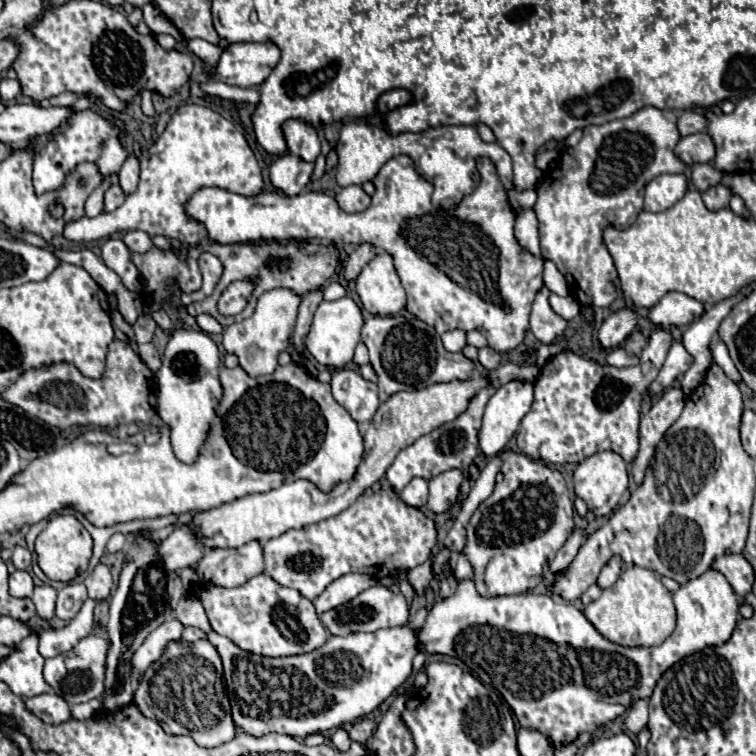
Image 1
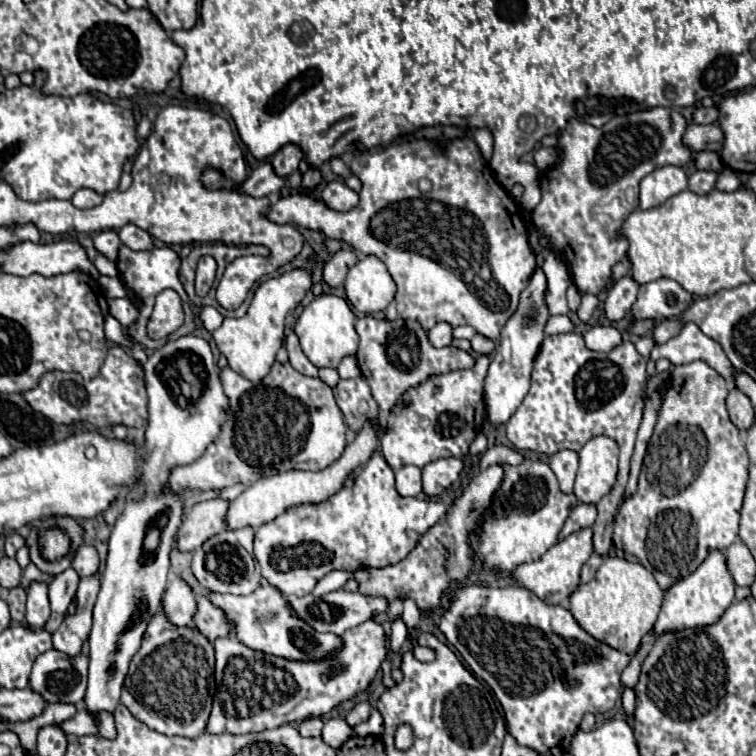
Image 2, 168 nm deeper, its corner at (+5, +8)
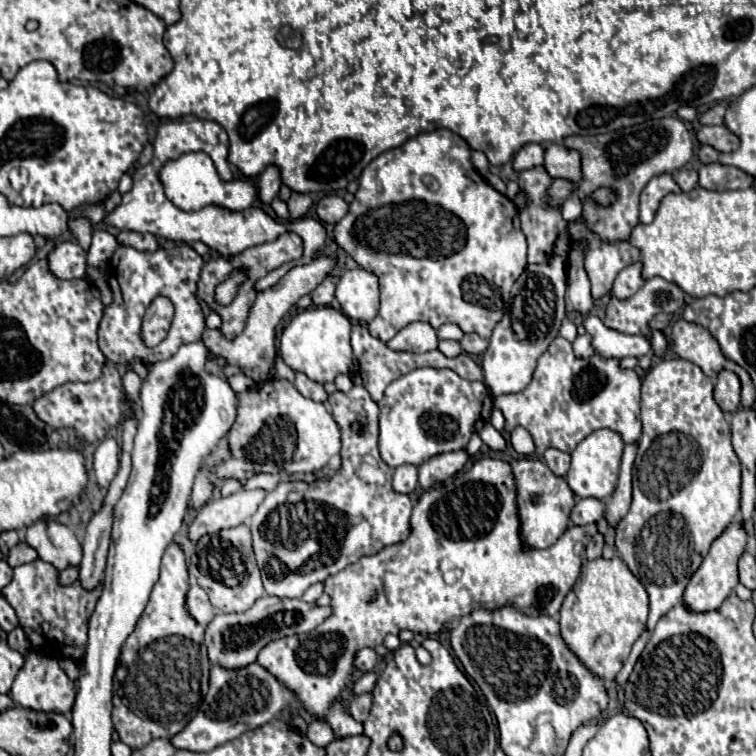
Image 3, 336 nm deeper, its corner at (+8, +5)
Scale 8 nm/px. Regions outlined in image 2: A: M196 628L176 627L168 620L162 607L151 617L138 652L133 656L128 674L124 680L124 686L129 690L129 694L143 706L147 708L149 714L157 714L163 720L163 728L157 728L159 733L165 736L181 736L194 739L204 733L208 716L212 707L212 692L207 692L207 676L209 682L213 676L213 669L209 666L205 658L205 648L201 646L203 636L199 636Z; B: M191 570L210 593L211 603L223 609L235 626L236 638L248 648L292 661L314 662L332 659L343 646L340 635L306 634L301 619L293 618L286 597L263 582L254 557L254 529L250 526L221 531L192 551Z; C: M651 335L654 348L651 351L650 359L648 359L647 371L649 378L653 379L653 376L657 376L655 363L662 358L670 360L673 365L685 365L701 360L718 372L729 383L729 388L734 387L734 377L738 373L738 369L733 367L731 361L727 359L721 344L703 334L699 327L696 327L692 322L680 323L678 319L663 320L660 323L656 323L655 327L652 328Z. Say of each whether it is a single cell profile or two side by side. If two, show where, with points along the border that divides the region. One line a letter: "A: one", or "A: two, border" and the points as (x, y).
A: one
B: two, border (262, 581), (250, 593), (244, 595), (210, 593)
C: two, border (684, 323), (674, 335), (662, 343), (654, 345)

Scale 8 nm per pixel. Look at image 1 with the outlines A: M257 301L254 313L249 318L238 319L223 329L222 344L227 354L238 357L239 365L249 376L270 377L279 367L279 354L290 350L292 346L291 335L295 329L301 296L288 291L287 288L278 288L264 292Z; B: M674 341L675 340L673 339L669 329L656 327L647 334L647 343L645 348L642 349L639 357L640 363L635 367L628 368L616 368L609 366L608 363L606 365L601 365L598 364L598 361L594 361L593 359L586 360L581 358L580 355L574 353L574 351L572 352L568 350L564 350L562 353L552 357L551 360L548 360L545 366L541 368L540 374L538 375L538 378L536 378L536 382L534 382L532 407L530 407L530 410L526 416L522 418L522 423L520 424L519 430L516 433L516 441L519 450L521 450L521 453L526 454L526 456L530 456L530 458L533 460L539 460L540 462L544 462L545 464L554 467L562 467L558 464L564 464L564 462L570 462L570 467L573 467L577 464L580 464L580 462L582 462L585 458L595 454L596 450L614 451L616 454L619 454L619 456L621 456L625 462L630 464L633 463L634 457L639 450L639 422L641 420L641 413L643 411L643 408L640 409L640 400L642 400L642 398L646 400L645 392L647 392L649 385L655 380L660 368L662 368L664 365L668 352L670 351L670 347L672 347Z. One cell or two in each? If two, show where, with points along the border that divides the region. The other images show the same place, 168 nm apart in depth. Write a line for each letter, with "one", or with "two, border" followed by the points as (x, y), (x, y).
A: one
B: one

